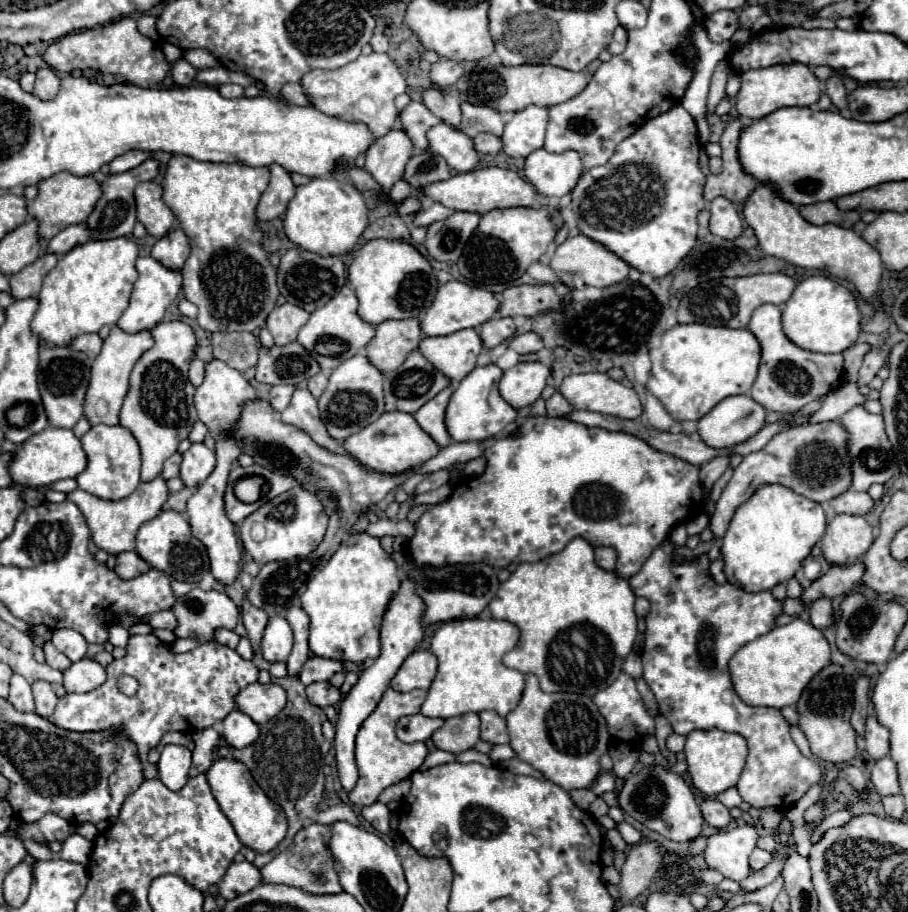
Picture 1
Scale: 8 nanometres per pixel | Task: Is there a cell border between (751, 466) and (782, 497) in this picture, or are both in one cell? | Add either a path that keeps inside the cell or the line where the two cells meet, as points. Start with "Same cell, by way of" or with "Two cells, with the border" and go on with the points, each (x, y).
Two cells, with the border (747, 501), (753, 495), (753, 492), (763, 484), (780, 484), (810, 499)

